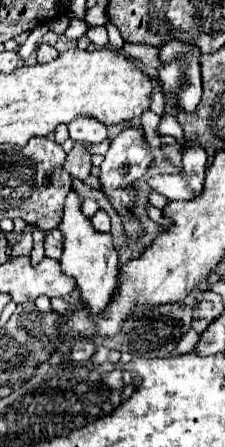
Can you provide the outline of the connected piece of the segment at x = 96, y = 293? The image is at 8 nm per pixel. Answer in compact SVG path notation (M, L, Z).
M70 188L66 196L66 208L64 218L60 224L60 232L64 234L64 250L60 258L62 272L76 278L76 284L80 288L82 300L90 306L92 312L102 312L116 288L116 274L118 274L118 250L112 244L110 232L98 232L92 226L92 220L84 216L80 198L74 188Z

